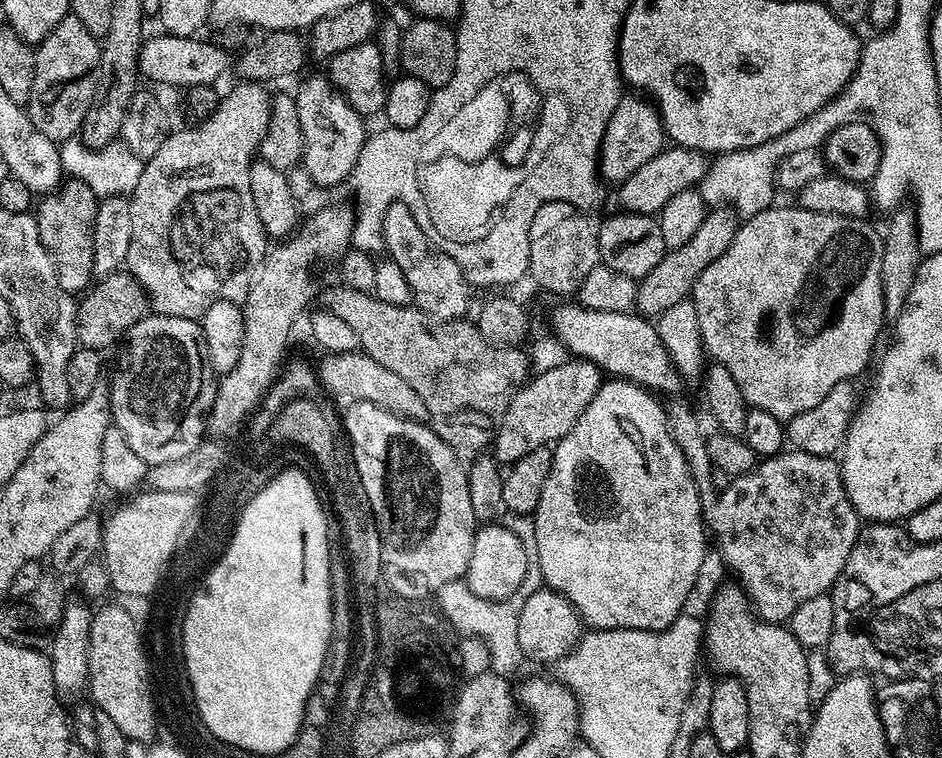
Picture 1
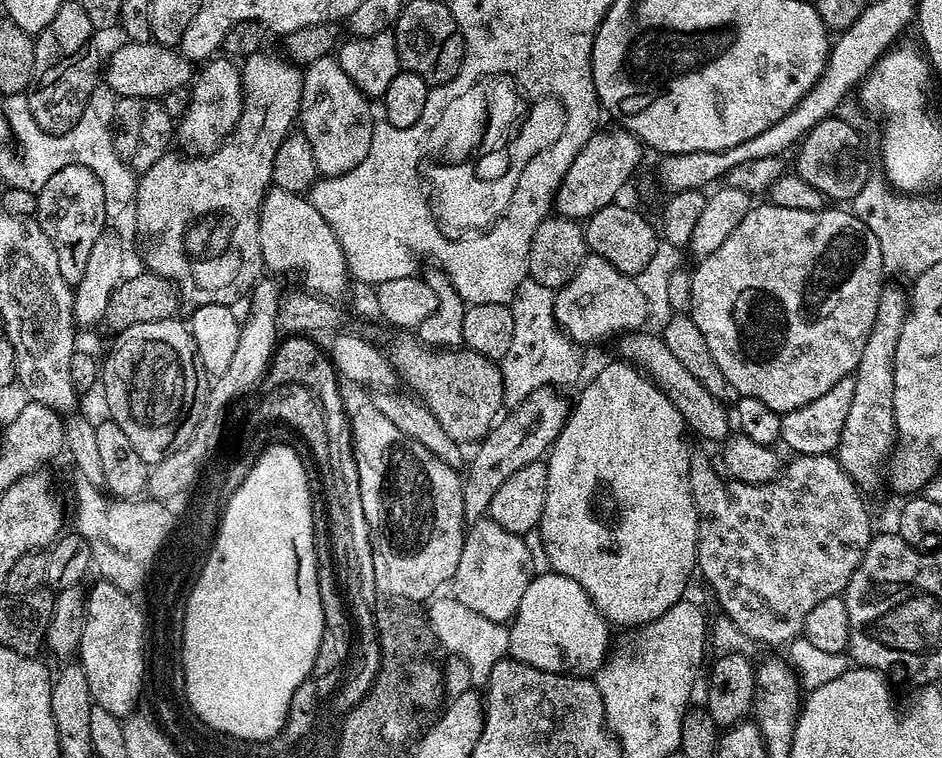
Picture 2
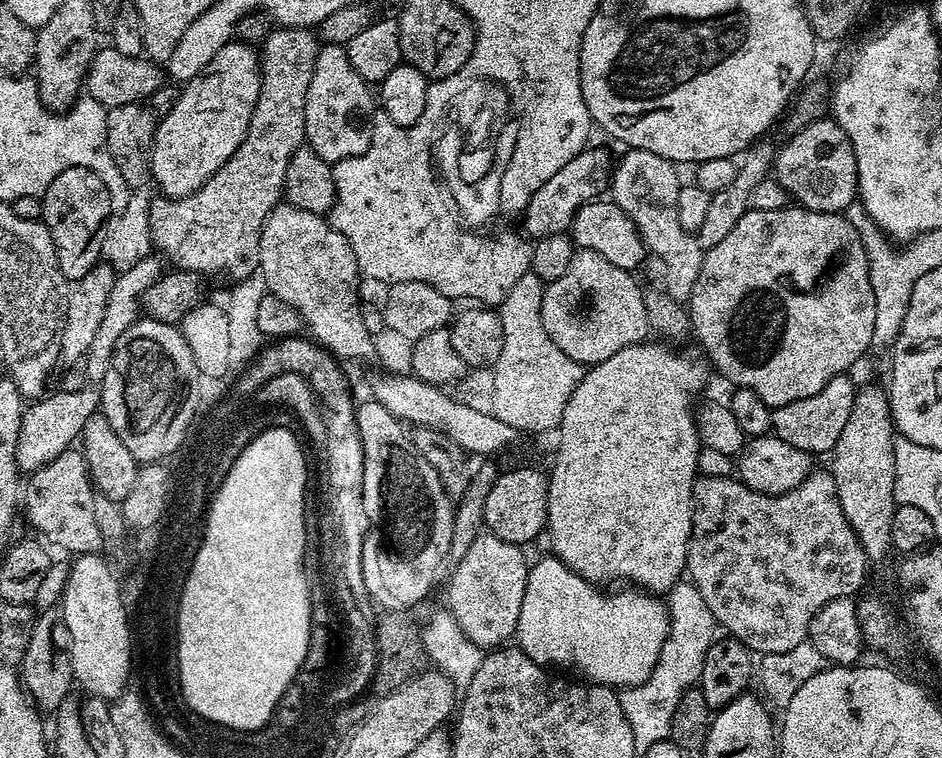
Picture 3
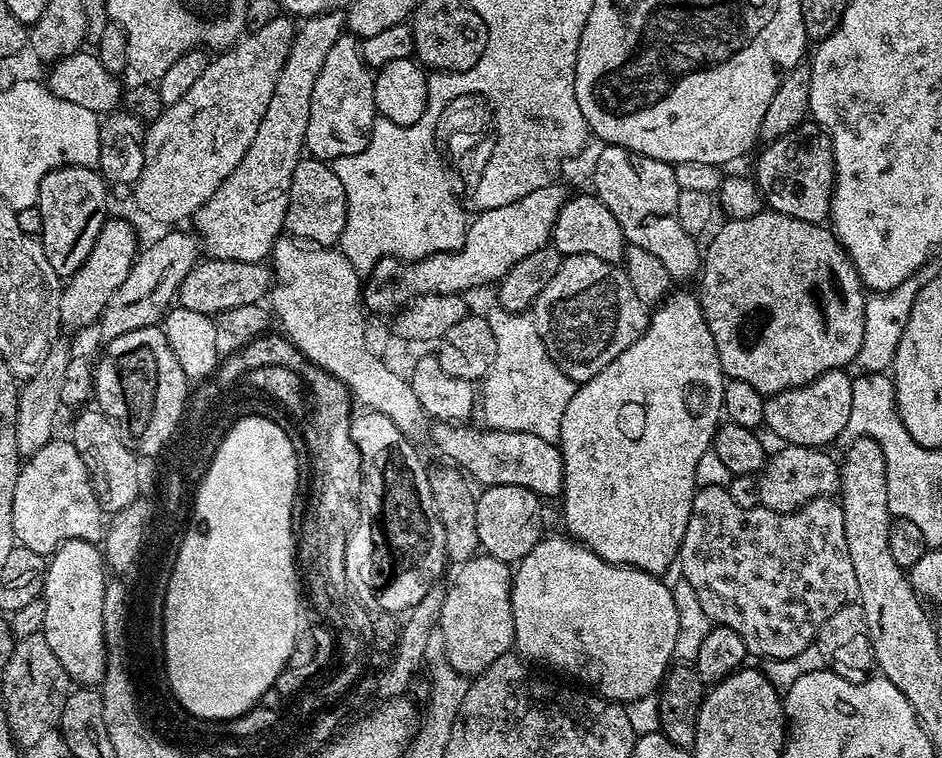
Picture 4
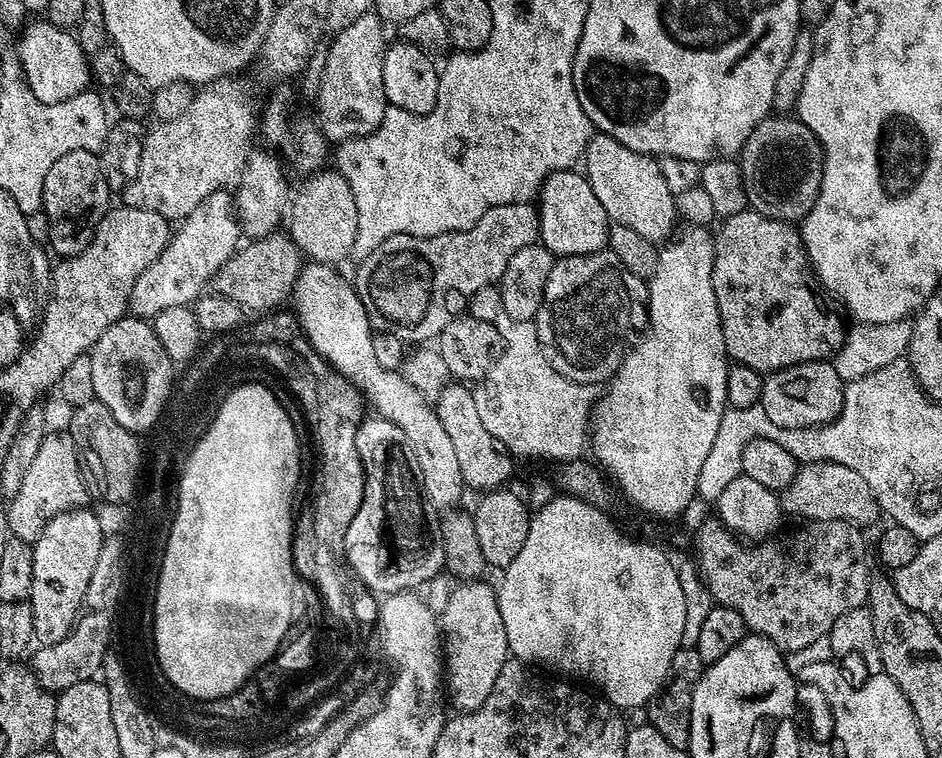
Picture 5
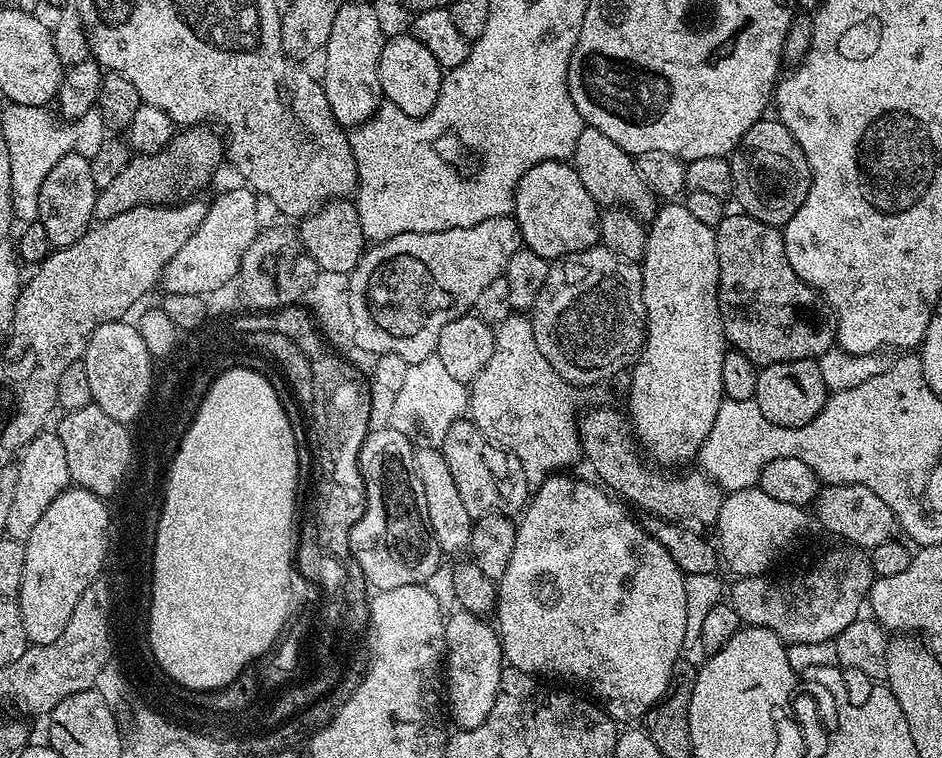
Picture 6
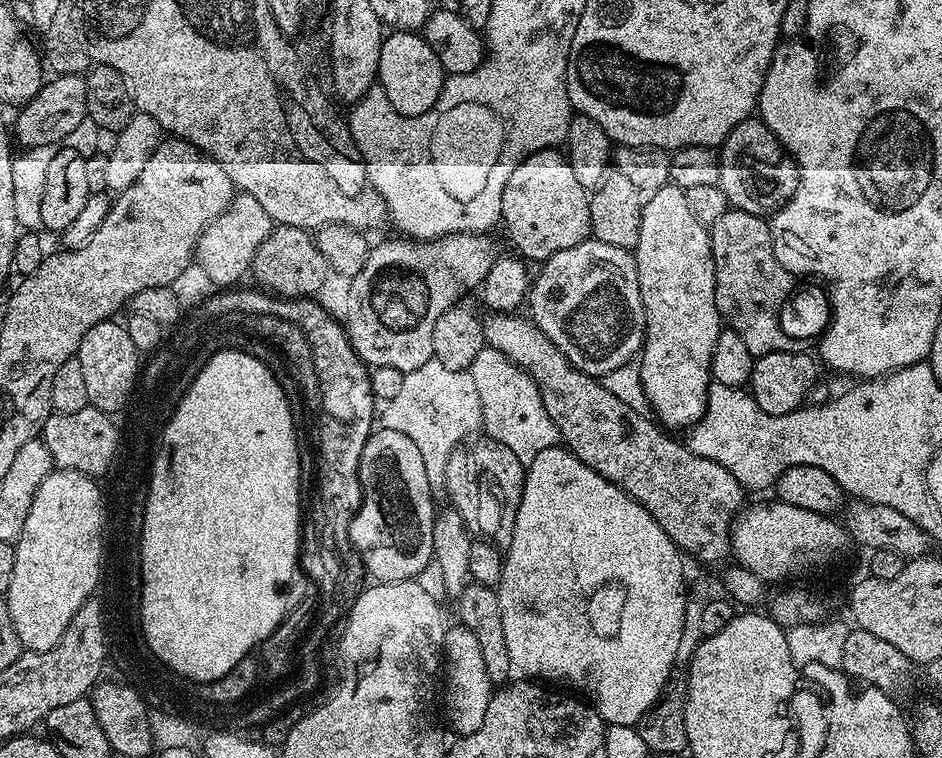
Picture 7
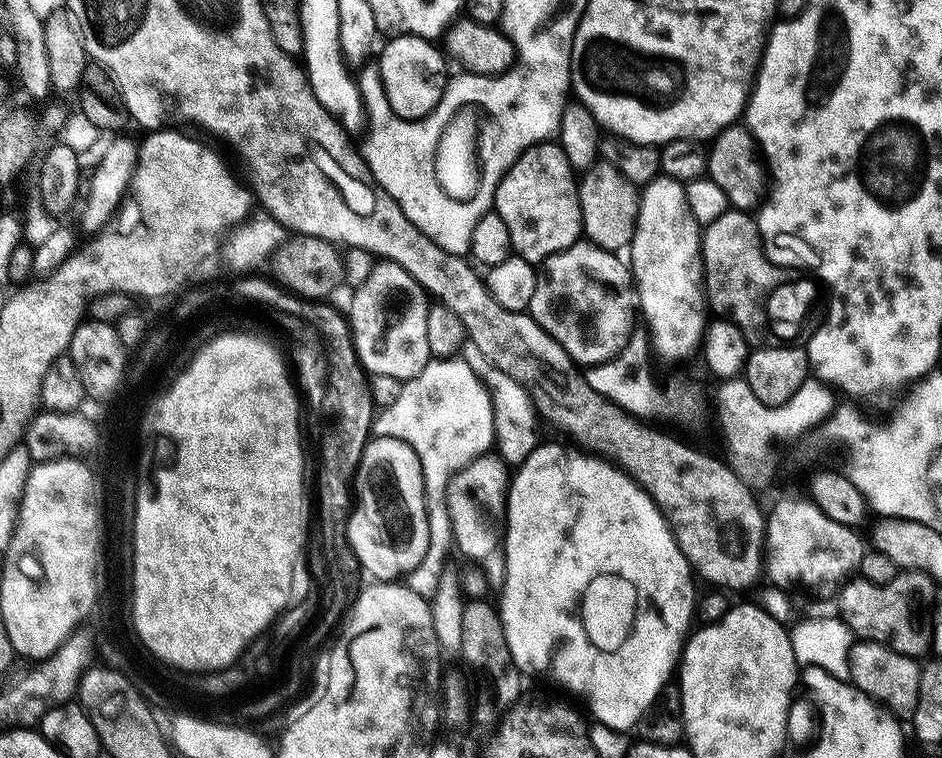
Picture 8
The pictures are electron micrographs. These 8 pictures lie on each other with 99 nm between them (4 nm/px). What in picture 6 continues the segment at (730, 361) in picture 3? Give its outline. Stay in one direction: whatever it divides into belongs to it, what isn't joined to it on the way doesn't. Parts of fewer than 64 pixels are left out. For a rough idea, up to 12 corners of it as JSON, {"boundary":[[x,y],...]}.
{"boundary":[[779,227],[715,228],[725,341],[757,366],[816,360],[834,332]]}

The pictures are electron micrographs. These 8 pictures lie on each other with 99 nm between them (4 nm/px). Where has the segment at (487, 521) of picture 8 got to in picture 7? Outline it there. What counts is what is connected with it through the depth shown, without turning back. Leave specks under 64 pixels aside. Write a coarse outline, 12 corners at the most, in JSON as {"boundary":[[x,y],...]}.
{"boundary":[[487,438],[446,462],[443,487],[473,537],[512,540],[526,468]]}

